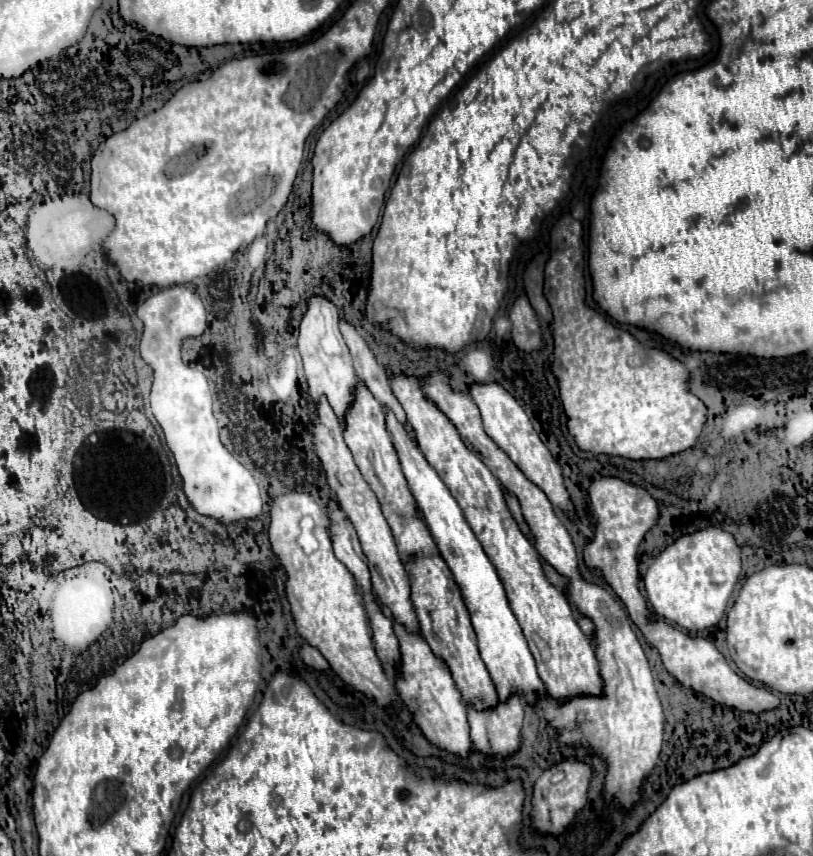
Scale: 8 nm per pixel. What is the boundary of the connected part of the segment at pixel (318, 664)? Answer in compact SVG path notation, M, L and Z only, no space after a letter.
M302 645L300 657L302 657L302 661L304 661L308 667L312 667L312 669L320 669L320 671L326 671L326 669L328 669L328 663L326 663L326 659L322 657L322 653L320 653L318 649L310 647L310 645Z

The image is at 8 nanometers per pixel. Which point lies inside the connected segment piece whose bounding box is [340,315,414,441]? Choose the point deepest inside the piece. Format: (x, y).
(365, 364)

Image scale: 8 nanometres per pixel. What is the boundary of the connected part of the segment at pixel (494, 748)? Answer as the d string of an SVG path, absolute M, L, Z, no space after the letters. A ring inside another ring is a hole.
M510 695L506 701L498 701L498 705L490 709L476 709L468 705L474 749L496 757L506 757L518 751L522 719L524 711L518 695Z

